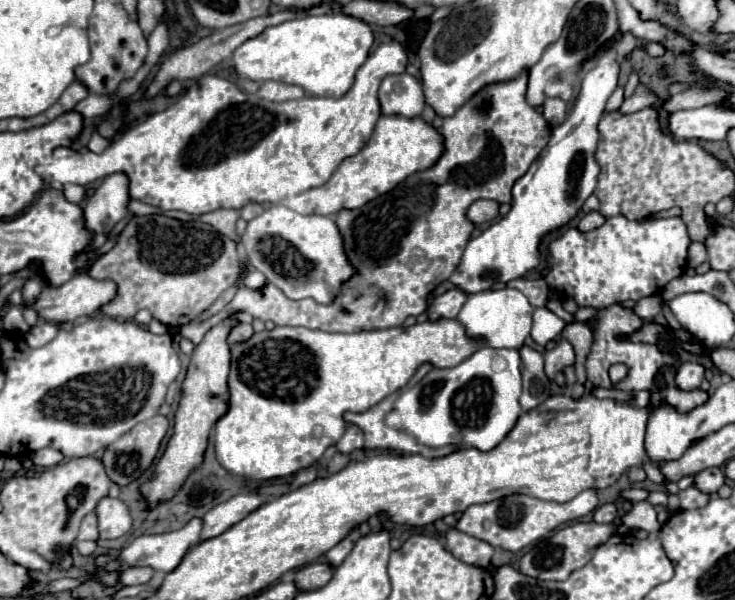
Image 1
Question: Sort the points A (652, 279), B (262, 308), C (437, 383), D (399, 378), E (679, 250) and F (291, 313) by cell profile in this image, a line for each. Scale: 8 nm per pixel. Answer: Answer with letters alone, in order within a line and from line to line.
A E
B F
C
D

